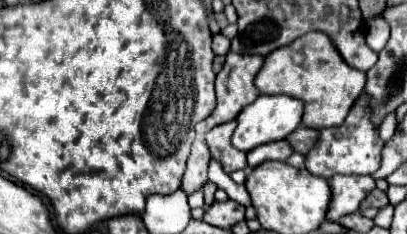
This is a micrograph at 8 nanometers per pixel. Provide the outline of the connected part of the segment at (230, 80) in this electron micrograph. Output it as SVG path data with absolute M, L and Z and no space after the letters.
M228 52L228 54L226 54L226 64L224 64L224 68L218 72L218 76L216 76L216 98L218 98L216 110L214 110L206 120L202 120L202 122L196 126L196 134L202 136L202 134L206 134L208 130L212 130L214 126L224 124L224 122L228 122L228 120L234 120L234 118L240 114L240 110L242 110L244 106L252 104L252 102L260 96L258 88L254 86L254 78L256 78L258 70L262 68L262 62L264 62L262 56L248 56L248 54L236 54L236 52Z

